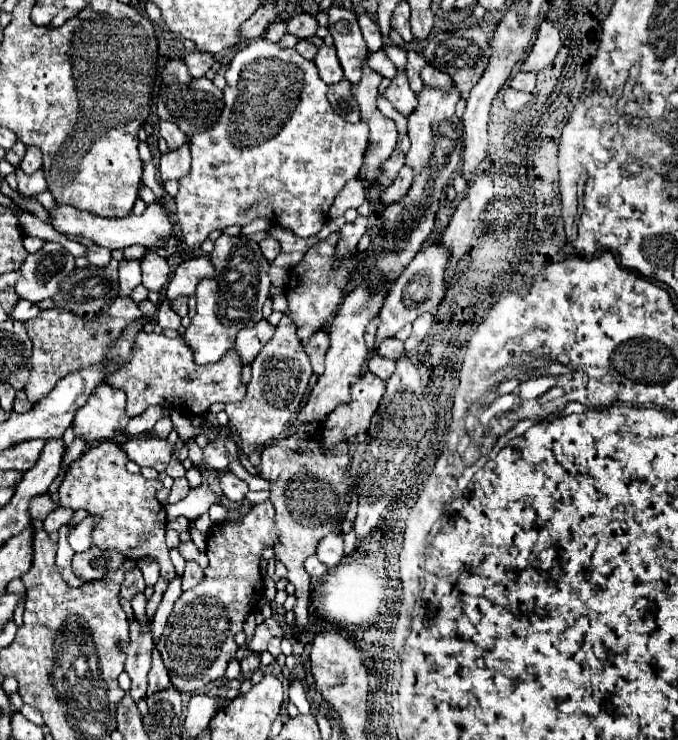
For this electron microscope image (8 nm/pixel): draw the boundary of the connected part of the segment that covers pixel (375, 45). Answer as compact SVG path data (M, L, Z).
M358 13L358 23L360 23L360 29L362 29L362 35L364 35L364 41L368 45L368 51L374 53L378 49L382 49L384 41L382 41L382 35L380 35L380 29L376 25L376 21L368 15L368 13Z

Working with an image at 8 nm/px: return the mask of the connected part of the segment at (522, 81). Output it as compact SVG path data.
M518 71L510 78L509 86L519 91L532 92L534 87L536 87L536 80L537 77L535 73Z

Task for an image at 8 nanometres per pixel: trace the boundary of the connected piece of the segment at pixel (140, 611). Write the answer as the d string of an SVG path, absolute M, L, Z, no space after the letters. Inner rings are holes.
M143 592L136 594L130 603L136 617L141 620L143 629L148 629L149 623L148 617L146 615L147 599L145 597L145 594Z

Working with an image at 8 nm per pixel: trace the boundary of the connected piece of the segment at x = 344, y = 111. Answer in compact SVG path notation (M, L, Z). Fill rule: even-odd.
M342 79L336 85L330 85L328 89L328 101L332 105L332 109L342 115L346 121L350 123L358 123L358 111L356 111L356 99L352 99L352 85Z

